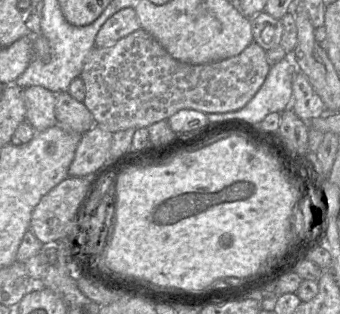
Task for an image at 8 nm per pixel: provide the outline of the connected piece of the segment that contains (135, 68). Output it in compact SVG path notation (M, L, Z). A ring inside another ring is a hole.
M139 29L112 46L94 47L91 50L80 75L85 84L83 103L92 114L95 125L111 133L130 128L148 128L154 123L168 120L183 109L205 114L234 112L243 108L264 83L271 69L266 53L252 42L237 56L208 64L186 64L174 59L149 33Z

